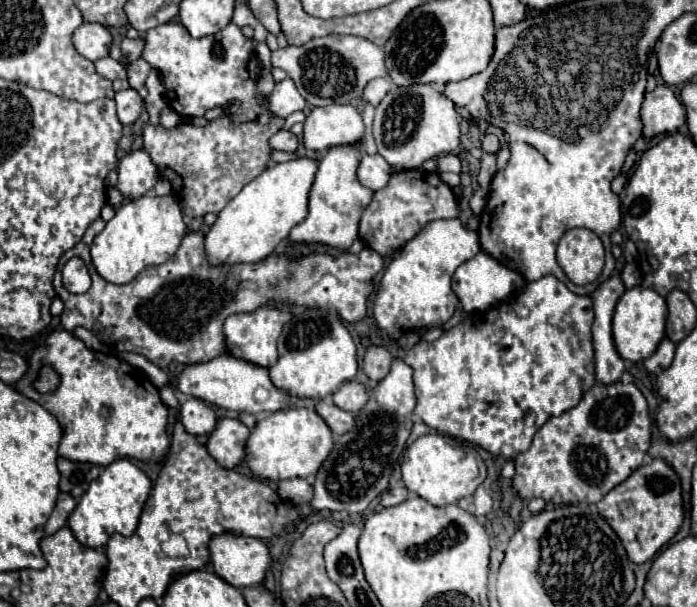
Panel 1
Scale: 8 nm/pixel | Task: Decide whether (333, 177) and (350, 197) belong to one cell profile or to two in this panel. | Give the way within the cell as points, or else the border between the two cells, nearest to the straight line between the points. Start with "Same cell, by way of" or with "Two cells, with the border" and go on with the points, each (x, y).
Same cell, by way of (333, 193)

